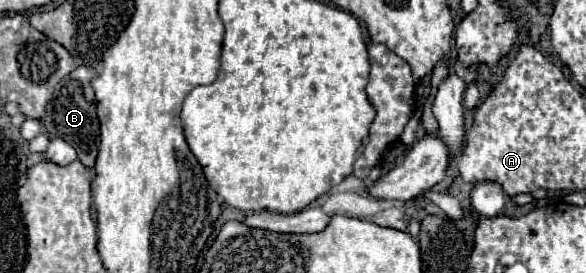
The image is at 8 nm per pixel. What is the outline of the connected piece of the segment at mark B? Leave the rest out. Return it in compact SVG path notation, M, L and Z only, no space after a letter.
M77 67L63 81L59 81L59 85L53 91L53 99L45 109L45 119L41 121L49 137L59 137L77 149L77 159L87 169L95 165L99 151L99 121L95 113L95 95L91 89L91 79L95 75L97 71L91 67Z

